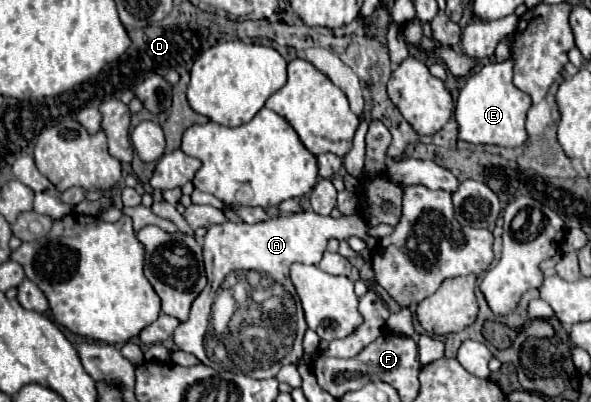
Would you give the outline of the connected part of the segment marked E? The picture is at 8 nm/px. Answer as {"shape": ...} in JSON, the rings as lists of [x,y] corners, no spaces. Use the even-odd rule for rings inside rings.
{"shape":[[[512,60],[508,62],[488,62],[486,66],[482,66],[480,72],[472,74],[464,88],[460,90],[458,102],[456,102],[456,110],[454,110],[454,118],[458,122],[458,138],[470,144],[496,144],[496,146],[504,146],[504,148],[516,148],[522,146],[526,142],[526,130],[524,130],[524,122],[526,122],[526,112],[530,108],[530,96],[526,96],[524,92],[518,92],[518,88],[514,88],[512,84]]]}

